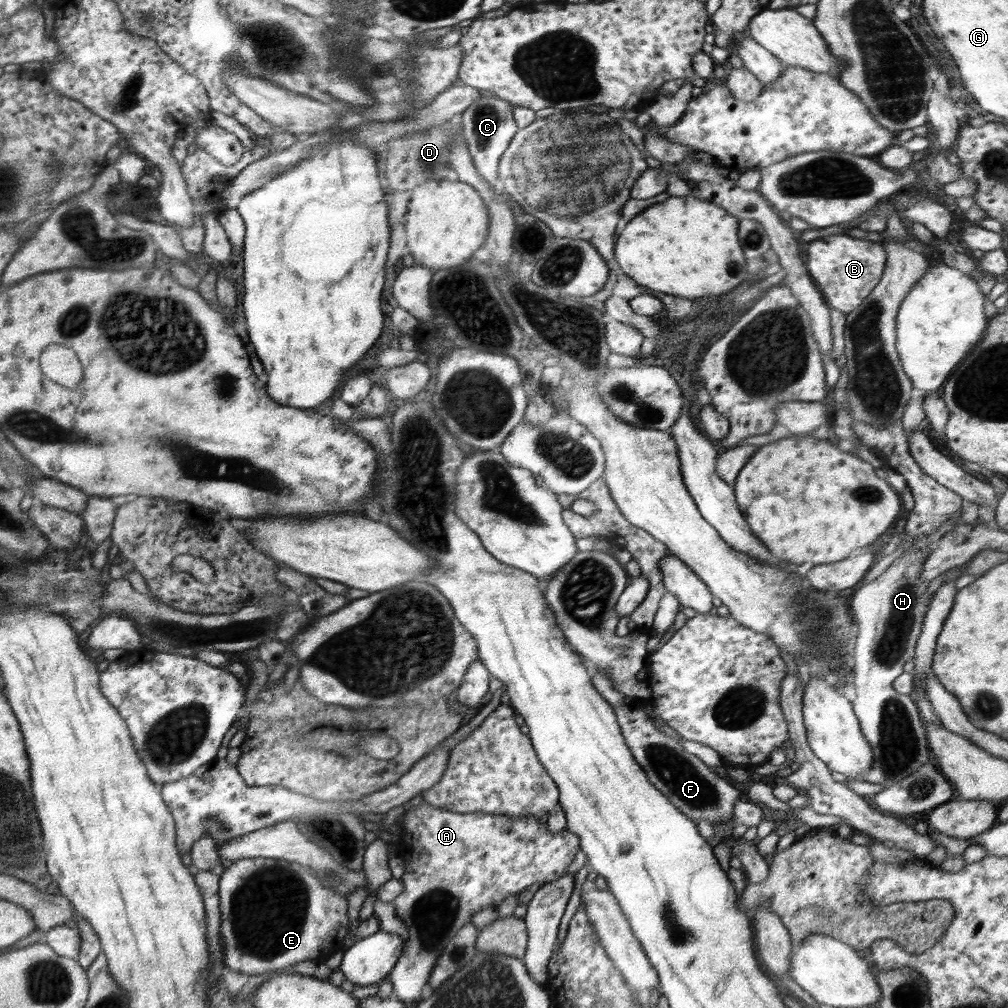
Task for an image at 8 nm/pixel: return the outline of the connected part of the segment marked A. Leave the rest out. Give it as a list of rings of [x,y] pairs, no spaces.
[[[424,801],[422,805],[418,805],[418,807],[414,807],[414,809],[406,810],[403,817],[404,826],[402,828],[402,840],[403,845],[409,848],[410,862],[406,864],[406,871],[404,871],[403,877],[401,878],[404,891],[393,900],[393,906],[395,907],[396,916],[402,920],[402,924],[404,924],[406,930],[408,930],[408,940],[406,940],[400,958],[398,958],[397,963],[389,974],[389,980],[392,982],[393,986],[392,996],[403,1001],[418,1002],[421,998],[422,989],[426,986],[434,965],[437,963],[444,947],[457,935],[457,932],[464,927],[466,923],[471,922],[471,916],[483,908],[488,908],[488,906],[498,907],[505,898],[510,895],[519,895],[530,886],[530,884],[534,884],[535,882],[544,882],[544,884],[546,884],[562,877],[564,870],[566,870],[566,867],[574,860],[576,852],[580,850],[580,839],[567,828],[563,828],[562,832],[558,834],[550,832],[548,823],[541,822],[539,820],[540,816],[506,816],[505,814],[490,814],[489,812],[452,812],[446,808],[436,808],[426,801]]]

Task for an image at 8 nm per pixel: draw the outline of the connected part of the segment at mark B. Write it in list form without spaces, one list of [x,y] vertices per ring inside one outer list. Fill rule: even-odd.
[[[844,232],[815,239],[808,246],[807,272],[823,294],[827,305],[847,315],[873,291],[884,273],[884,245],[850,237]]]

